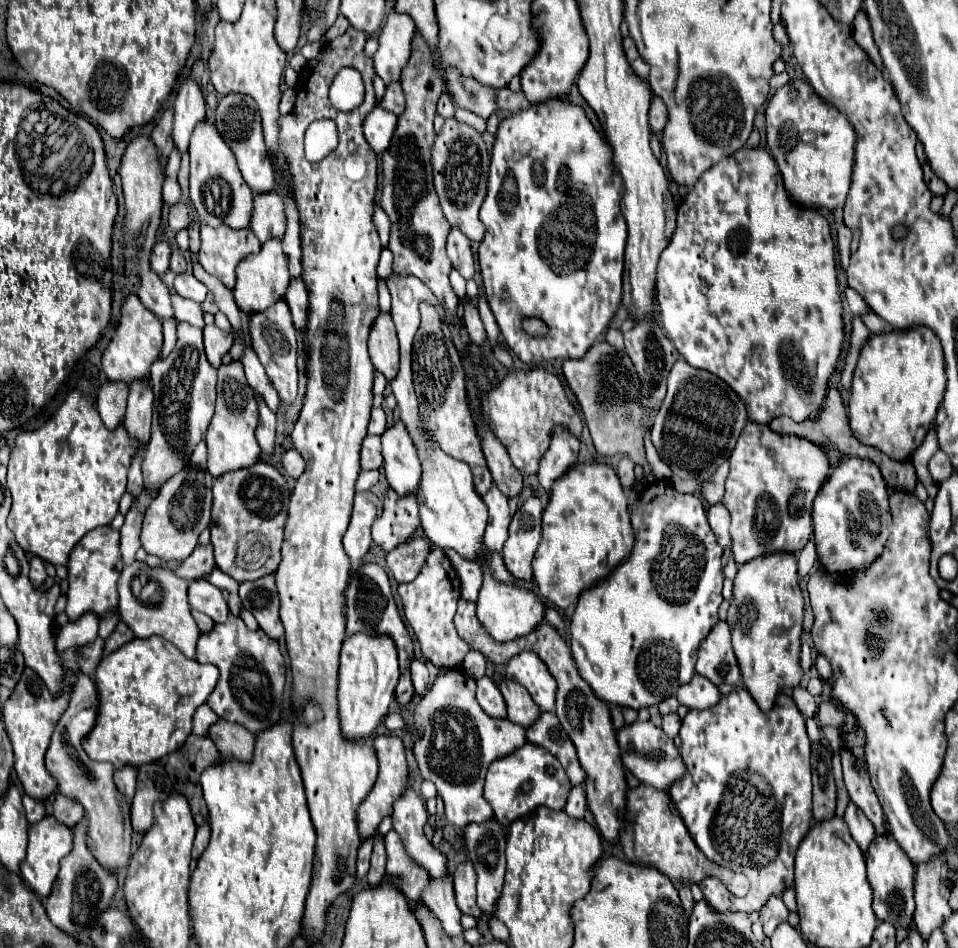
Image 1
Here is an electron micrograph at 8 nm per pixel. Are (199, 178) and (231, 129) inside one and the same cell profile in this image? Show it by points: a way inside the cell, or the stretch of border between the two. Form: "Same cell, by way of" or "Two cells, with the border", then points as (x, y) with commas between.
Two cells, with the border (212, 117), (218, 131), (221, 132), (230, 149), (233, 149), (234, 157), (238, 164), (238, 171), (241, 171), (242, 179), (254, 193)

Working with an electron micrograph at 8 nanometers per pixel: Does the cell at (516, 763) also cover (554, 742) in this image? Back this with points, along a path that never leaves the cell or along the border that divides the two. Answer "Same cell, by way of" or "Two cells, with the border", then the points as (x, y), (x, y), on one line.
Two cells, with the border (526, 741), (541, 745), (553, 756), (556, 756), (565, 769), (572, 786)

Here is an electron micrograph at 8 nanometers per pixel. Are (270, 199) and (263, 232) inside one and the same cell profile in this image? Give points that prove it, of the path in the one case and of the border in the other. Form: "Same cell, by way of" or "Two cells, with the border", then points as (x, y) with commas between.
Same cell, by way of (260, 224)

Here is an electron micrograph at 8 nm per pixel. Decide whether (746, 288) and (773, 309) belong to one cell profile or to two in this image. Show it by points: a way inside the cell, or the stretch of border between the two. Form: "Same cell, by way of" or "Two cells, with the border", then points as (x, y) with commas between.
Same cell, by way of (759, 295)

